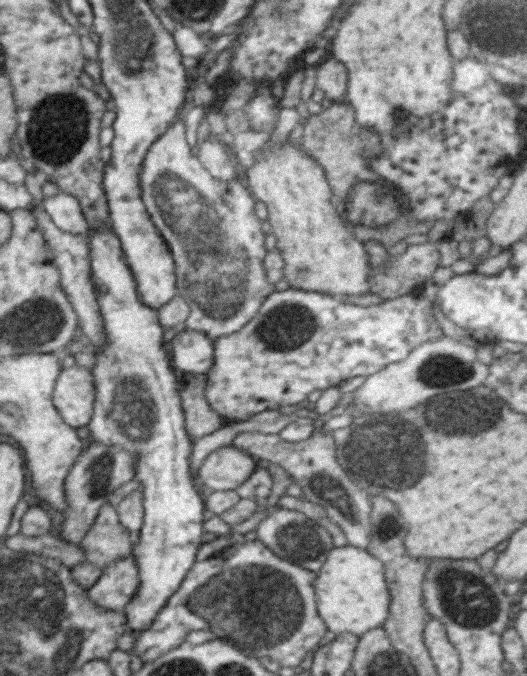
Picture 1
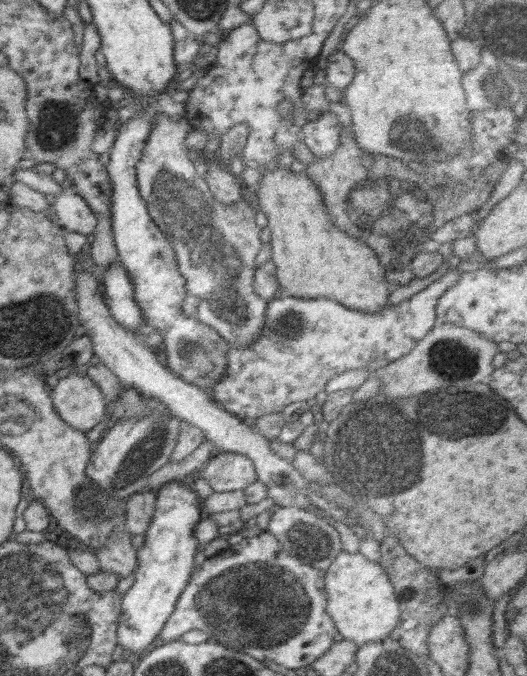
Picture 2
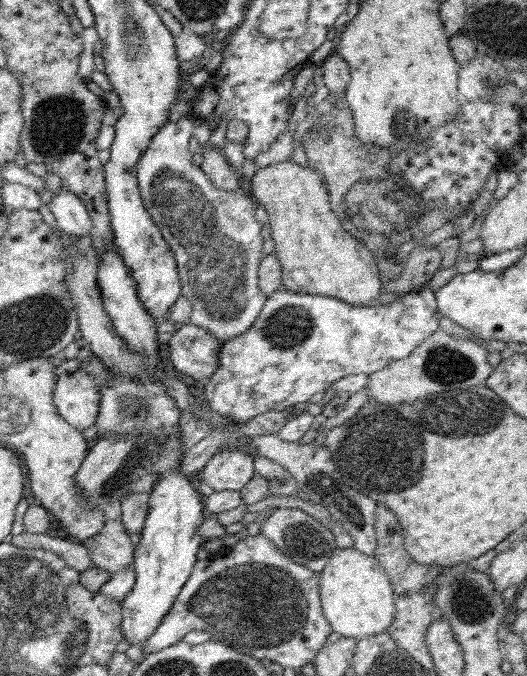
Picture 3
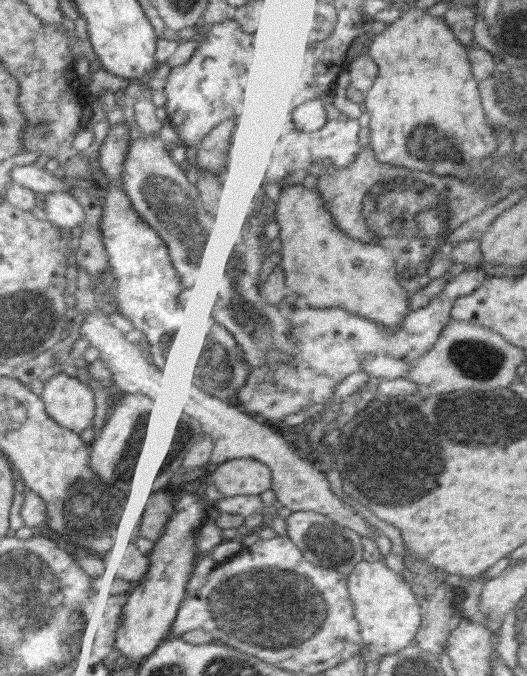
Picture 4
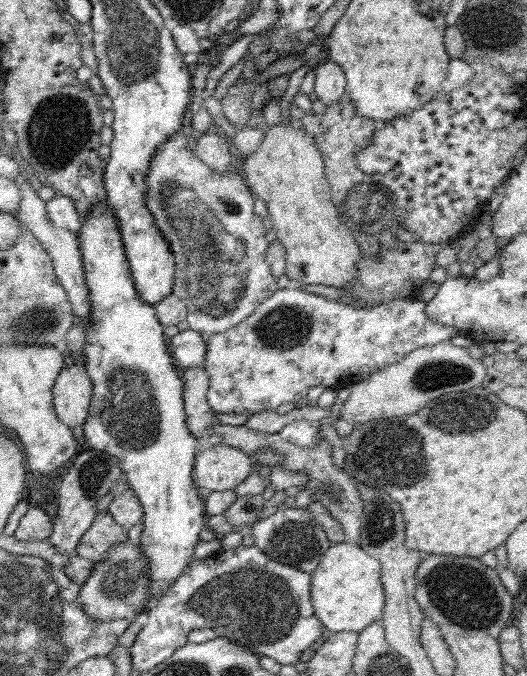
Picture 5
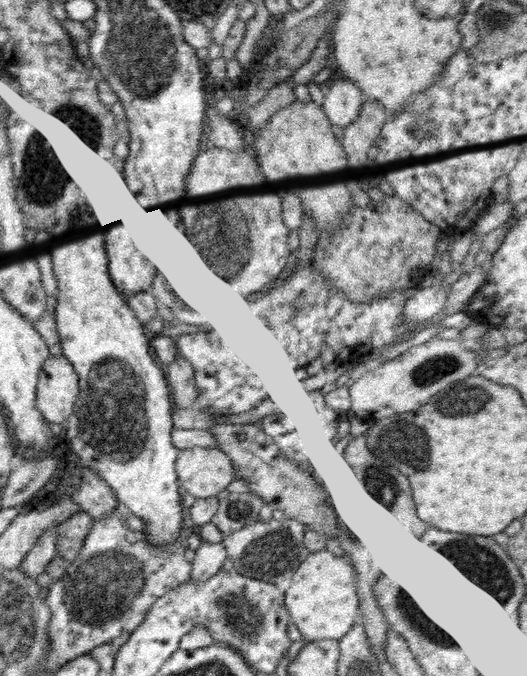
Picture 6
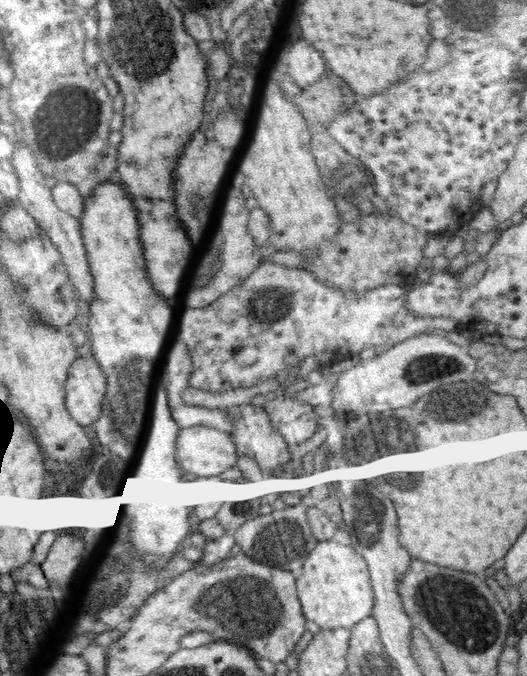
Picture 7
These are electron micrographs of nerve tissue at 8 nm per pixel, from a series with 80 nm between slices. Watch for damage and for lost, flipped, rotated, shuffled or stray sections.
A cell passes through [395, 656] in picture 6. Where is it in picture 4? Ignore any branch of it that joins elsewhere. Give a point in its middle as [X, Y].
[470, 647]

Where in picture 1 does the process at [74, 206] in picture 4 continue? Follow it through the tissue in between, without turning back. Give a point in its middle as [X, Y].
[65, 210]

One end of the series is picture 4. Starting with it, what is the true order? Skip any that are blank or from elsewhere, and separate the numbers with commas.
4, 2, 3, 1, 5, 7, 6

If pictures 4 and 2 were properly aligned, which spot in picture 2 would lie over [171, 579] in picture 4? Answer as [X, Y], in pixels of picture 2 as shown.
[168, 578]

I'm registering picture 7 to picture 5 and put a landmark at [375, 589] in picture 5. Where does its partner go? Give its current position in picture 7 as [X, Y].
[368, 590]

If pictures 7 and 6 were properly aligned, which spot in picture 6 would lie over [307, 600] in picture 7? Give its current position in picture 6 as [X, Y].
[299, 613]

